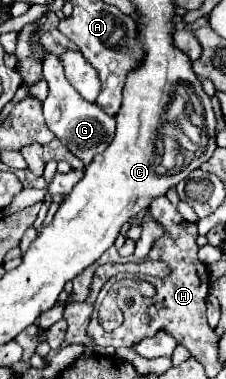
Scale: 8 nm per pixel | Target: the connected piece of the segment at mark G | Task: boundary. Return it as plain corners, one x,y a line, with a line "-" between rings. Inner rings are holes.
50,54
44,58
44,80
48,82
48,98
42,102
42,114
46,120
48,130
68,146
68,150
78,156
84,166
92,162
92,158
108,148
108,142
114,138
114,116
108,116
104,110
100,110
96,104
86,102
64,78
64,68
58,60
58,56

